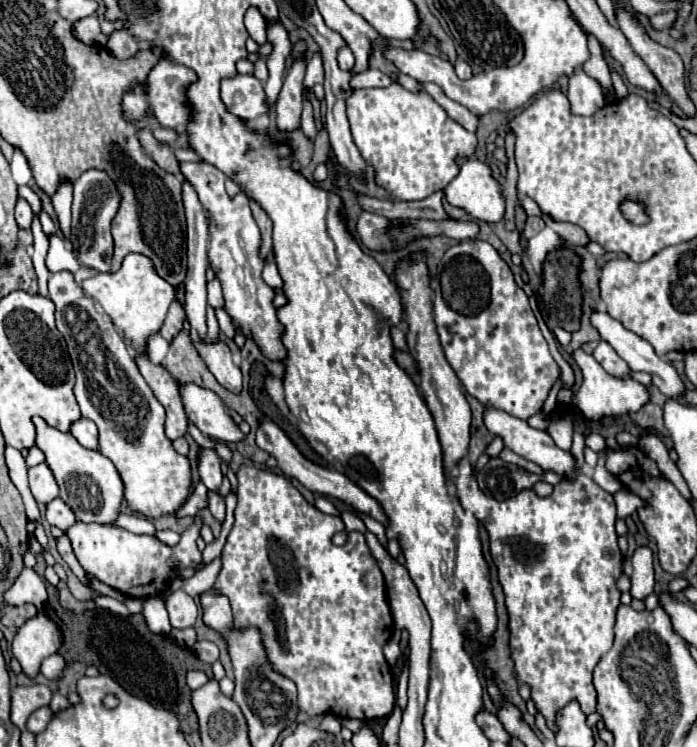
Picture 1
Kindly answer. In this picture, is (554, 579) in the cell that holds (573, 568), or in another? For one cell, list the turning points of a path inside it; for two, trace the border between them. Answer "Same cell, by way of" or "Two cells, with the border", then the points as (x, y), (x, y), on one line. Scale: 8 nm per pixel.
Same cell, by way of (559, 565)

